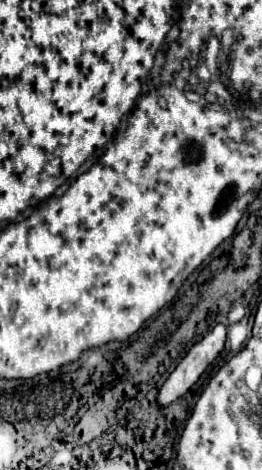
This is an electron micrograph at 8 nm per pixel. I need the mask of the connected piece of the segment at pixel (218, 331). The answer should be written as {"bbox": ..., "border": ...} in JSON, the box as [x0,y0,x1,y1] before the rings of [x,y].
{"bbox":[156,323,226,407],"border":[[[218,323],[202,341],[192,345],[192,349],[168,375],[168,379],[158,391],[156,403],[160,407],[168,407],[172,401],[184,395],[206,371],[206,367],[218,357],[218,353],[224,349],[224,341],[226,341],[226,325]]]}

